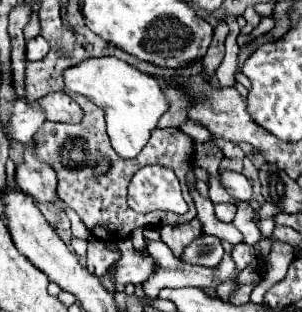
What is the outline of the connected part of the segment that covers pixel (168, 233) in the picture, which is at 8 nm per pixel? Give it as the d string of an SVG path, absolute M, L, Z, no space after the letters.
M193 219L189 223L183 223L179 227L161 227L161 241L167 243L167 247L175 253L175 257L183 259L185 247L189 247L197 237L203 235L199 219Z

